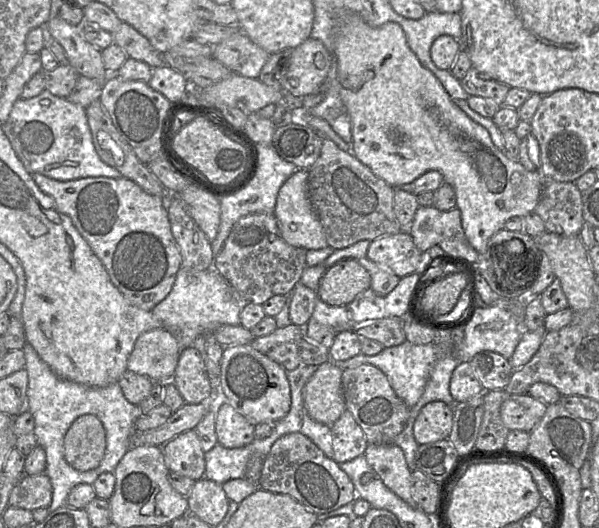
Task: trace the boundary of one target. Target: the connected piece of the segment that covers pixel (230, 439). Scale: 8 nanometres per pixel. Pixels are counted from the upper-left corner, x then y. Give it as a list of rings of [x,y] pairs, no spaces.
[[[220,401],[215,409],[215,432],[218,444],[225,448],[241,448],[252,443],[254,426],[230,403]]]

